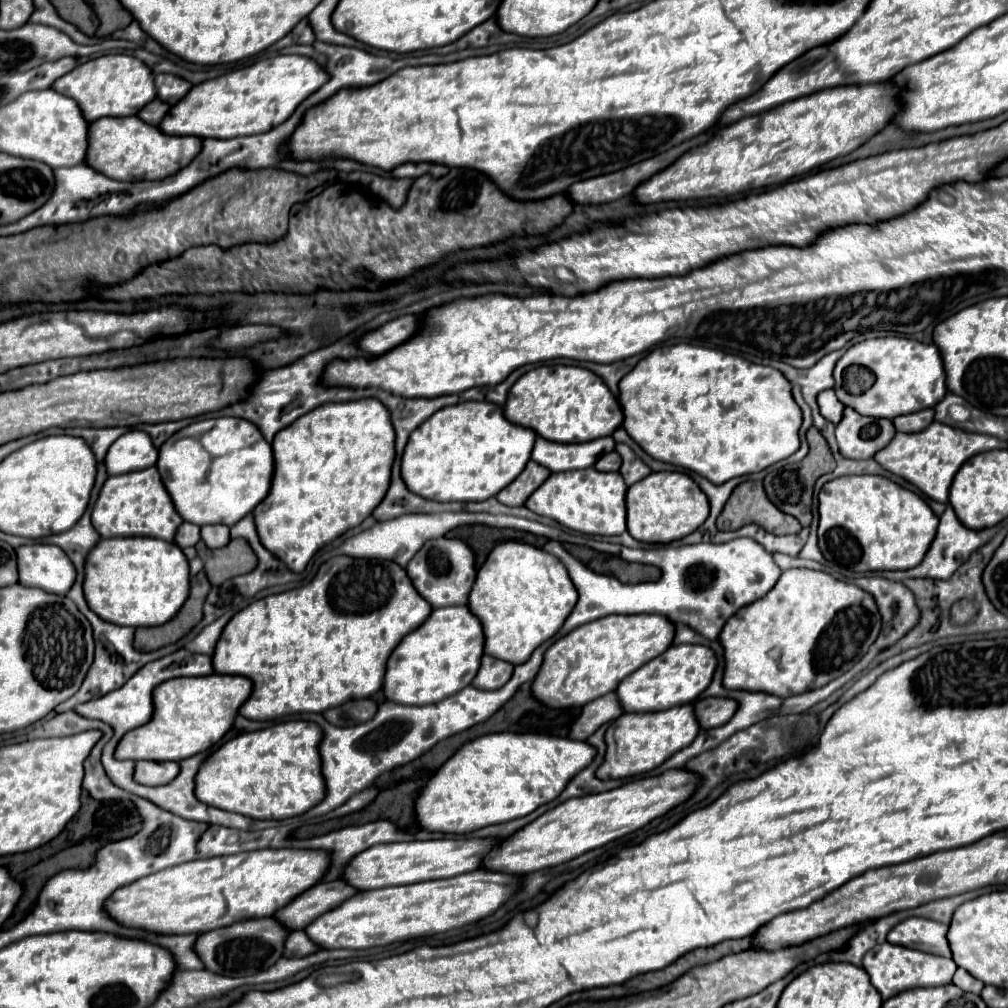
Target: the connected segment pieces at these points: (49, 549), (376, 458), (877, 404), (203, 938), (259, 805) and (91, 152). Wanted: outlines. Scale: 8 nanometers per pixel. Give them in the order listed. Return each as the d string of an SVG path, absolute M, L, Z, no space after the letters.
M32 544L16 548L18 554L18 582L64 596L74 580L76 570L70 558L58 546Z
M362 398L362 400L352 400L352 402L328 402L324 406L320 406L318 410L312 410L310 414L304 414L302 418L298 418L298 422L292 422L286 430L278 432L278 438L274 438L272 442L272 454L274 454L274 478L272 478L272 488L268 492L268 496L252 510L254 516L254 524L258 530L258 538L262 542L262 546L266 546L266 550L270 550L276 558L280 558L292 572L302 572L308 564L308 560L314 556L314 552L318 548L322 548L326 542L334 540L336 536L344 534L346 530L358 526L364 518L368 518L372 514L372 510L382 502L382 498L386 496L386 490L390 486L390 468L394 462L394 428L390 424L390 412L388 408L376 400L376 398Z
M874 338L854 344L834 368L836 396L862 416L896 418L914 410L934 408L946 396L946 374L940 350L910 338Z
M274 918L244 920L226 928L200 934L198 940L194 942L194 952L210 972L216 972L222 976L248 976L264 968L270 968L274 962L278 962L284 950L286 936L288 936L288 930Z
M290 720L268 726L264 730L244 732L230 738L218 750L214 750L200 766L196 774L196 790L200 802L210 806L218 806L222 810L238 812L242 816L250 816L254 820L284 820L298 814L304 814L312 806L316 806L326 792L324 778L320 772L320 754L318 744L322 740L322 730L314 722Z
M100 118L90 124L90 146L86 150L86 164L100 174L118 180L162 180L176 174L192 162L200 152L202 140L194 136L168 136L156 126L134 118Z

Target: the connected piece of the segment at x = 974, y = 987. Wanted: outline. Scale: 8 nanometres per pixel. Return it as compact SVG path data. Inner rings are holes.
M962 968L956 970L956 974L954 974L954 978L952 978L952 984L960 986L962 990L972 992L972 994L980 994L982 988L984 988L984 984L982 984L978 978L974 978L972 974L968 974L968 972L962 970Z

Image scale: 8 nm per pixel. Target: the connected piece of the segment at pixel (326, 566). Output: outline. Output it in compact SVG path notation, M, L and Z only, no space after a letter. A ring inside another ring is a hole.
M336 556L336 558L326 560L320 566L320 570L316 572L314 580L308 582L306 586L294 588L294 590L288 590L282 594L272 594L264 600L256 600L250 606L246 606L244 610L240 610L238 614L234 614L234 618L226 624L222 638L218 638L218 646L216 646L214 656L212 656L212 666L214 666L216 674L238 674L238 676L246 676L252 680L252 694L240 706L240 714L248 720L276 720L282 716L292 716L292 714L302 714L302 712L324 712L328 708L342 706L348 700L368 698L368 696L376 694L382 688L382 674L386 672L386 658L390 656L394 646L398 646L398 642L404 638L404 634L410 634L410 630L420 626L428 618L430 612L432 612L430 604L414 590L406 570L400 568L396 562Z

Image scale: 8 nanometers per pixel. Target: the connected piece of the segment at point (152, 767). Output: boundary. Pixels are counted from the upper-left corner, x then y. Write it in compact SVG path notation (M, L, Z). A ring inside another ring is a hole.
M136 762L134 780L146 786L160 786L172 782L178 772L178 762Z

